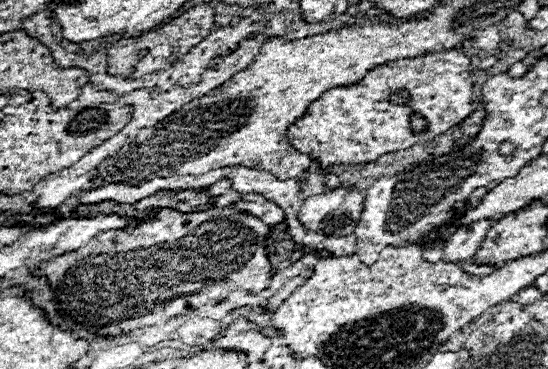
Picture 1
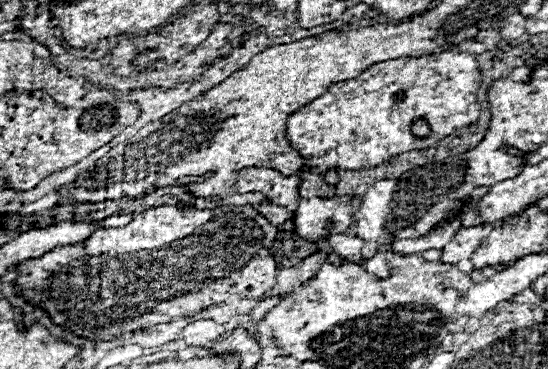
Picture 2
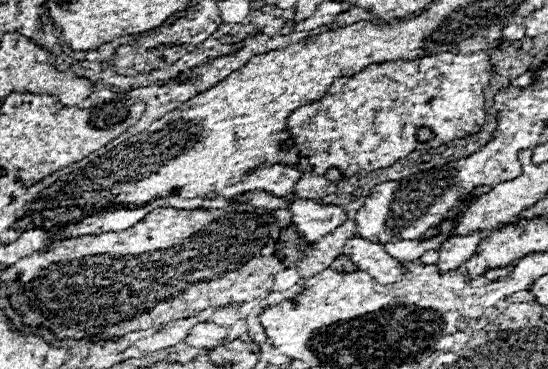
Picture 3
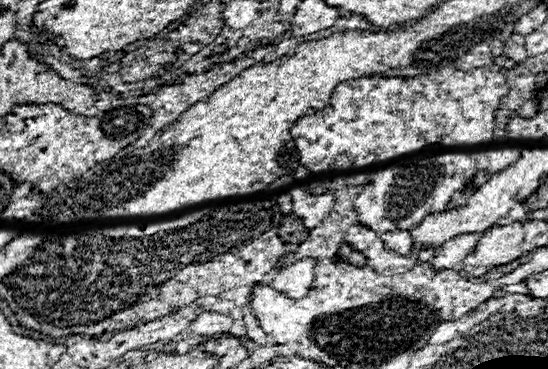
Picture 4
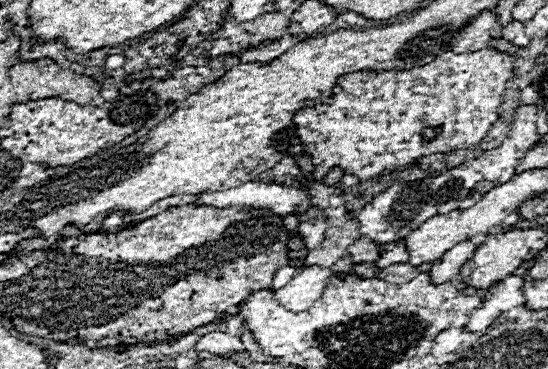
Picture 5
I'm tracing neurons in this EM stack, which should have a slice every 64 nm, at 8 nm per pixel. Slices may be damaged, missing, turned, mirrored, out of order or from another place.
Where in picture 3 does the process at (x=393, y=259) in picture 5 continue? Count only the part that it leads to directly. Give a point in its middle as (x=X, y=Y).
(x=405, y=251)

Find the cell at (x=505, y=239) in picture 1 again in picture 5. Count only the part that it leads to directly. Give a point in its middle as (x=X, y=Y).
(x=502, y=255)

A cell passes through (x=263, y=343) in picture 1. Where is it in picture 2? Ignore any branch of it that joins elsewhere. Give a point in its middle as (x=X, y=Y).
(x=240, y=342)

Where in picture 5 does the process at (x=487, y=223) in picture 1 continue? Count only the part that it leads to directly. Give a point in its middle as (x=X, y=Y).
(x=445, y=269)

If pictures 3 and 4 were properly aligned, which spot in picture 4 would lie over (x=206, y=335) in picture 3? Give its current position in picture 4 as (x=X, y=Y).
(x=204, y=320)

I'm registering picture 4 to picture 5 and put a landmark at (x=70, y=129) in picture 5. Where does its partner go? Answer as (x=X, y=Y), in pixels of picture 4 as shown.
(x=71, y=139)

